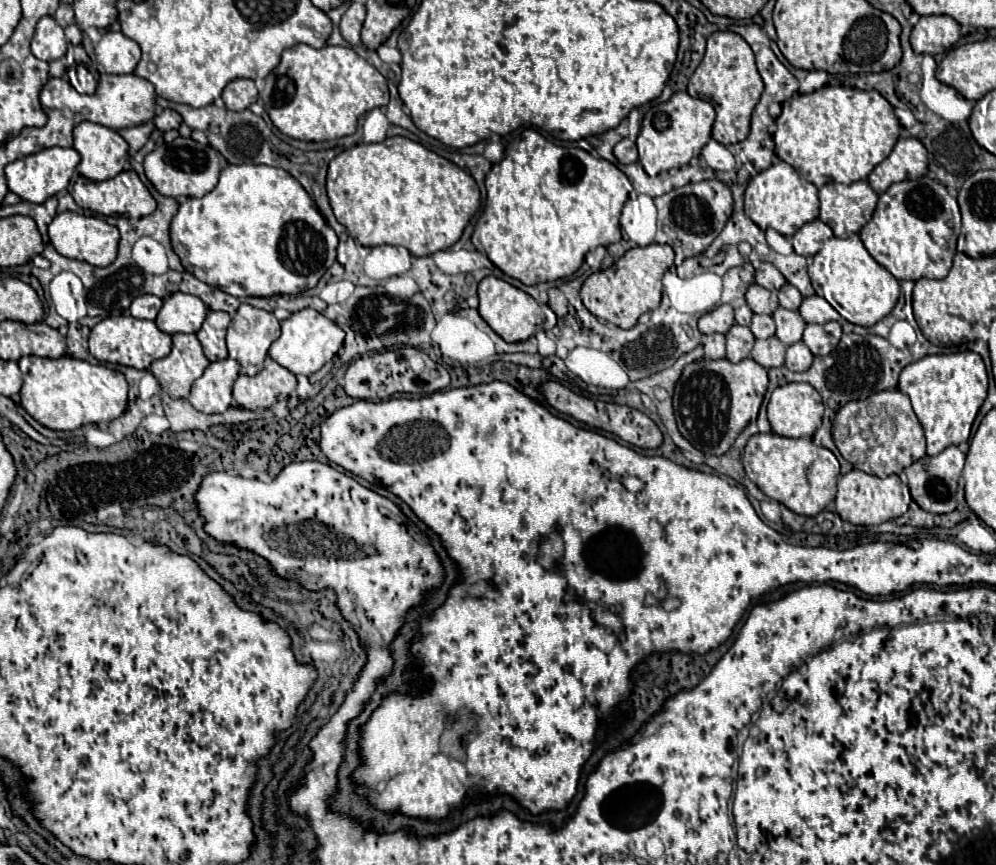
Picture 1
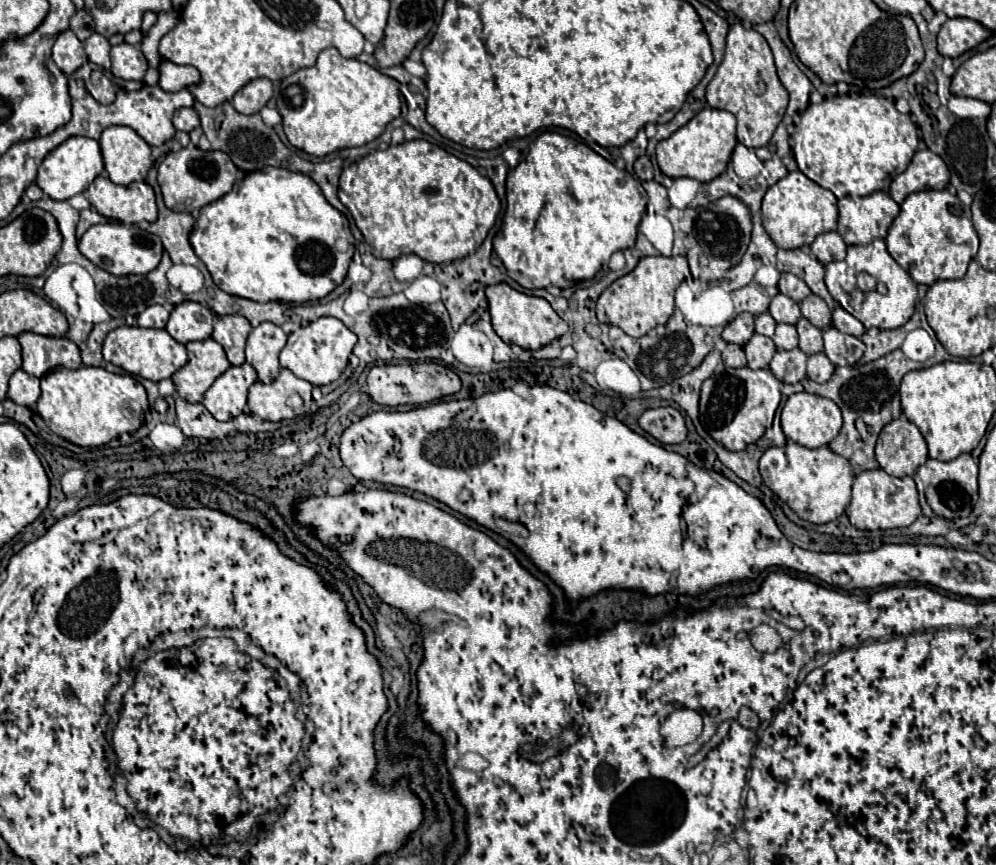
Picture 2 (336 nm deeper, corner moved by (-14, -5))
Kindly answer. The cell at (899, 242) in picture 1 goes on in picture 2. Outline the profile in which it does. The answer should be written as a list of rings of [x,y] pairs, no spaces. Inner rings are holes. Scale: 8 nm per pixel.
[[[948,189],[916,191],[900,205],[900,215],[894,219],[886,245],[896,263],[908,271],[914,283],[932,285],[940,279],[964,277],[968,263],[978,251],[978,235],[972,225],[970,207],[966,207]]]

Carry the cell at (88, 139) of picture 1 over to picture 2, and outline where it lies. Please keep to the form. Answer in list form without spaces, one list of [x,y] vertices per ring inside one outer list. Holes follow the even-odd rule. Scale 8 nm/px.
[[[108,127],[100,137],[104,167],[112,183],[144,181],[152,167],[150,145],[130,127]]]

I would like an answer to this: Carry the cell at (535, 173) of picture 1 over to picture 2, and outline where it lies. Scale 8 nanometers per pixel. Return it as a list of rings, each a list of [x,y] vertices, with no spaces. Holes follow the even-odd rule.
[[[544,131],[530,143],[524,161],[508,173],[506,189],[506,213],[493,239],[493,250],[504,263],[508,277],[524,289],[546,289],[550,285],[564,289],[576,281],[592,279],[614,251],[632,247],[648,203],[636,177],[614,167],[588,145],[556,131]]]

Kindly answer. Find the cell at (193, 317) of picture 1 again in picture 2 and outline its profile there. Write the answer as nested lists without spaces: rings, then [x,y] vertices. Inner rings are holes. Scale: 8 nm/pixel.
[[[186,301],[174,307],[170,313],[170,319],[166,323],[166,331],[178,341],[178,343],[190,343],[190,341],[204,341],[212,335],[214,315],[208,307]]]

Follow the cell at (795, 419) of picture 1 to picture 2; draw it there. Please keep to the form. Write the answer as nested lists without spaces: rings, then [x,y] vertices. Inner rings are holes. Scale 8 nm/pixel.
[[[794,393],[788,397],[781,412],[781,427],[784,435],[792,439],[794,443],[808,447],[808,449],[818,449],[828,445],[842,427],[842,413],[838,405],[826,397],[812,395],[812,393]]]

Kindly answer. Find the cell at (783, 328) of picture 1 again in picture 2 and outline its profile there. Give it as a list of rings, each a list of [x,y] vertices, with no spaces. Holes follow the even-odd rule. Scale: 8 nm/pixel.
[[[800,319],[796,323],[796,329],[798,329],[798,335],[800,335],[800,349],[806,353],[806,355],[814,355],[814,353],[820,353],[822,351],[822,331],[818,327],[814,327],[808,319]]]

